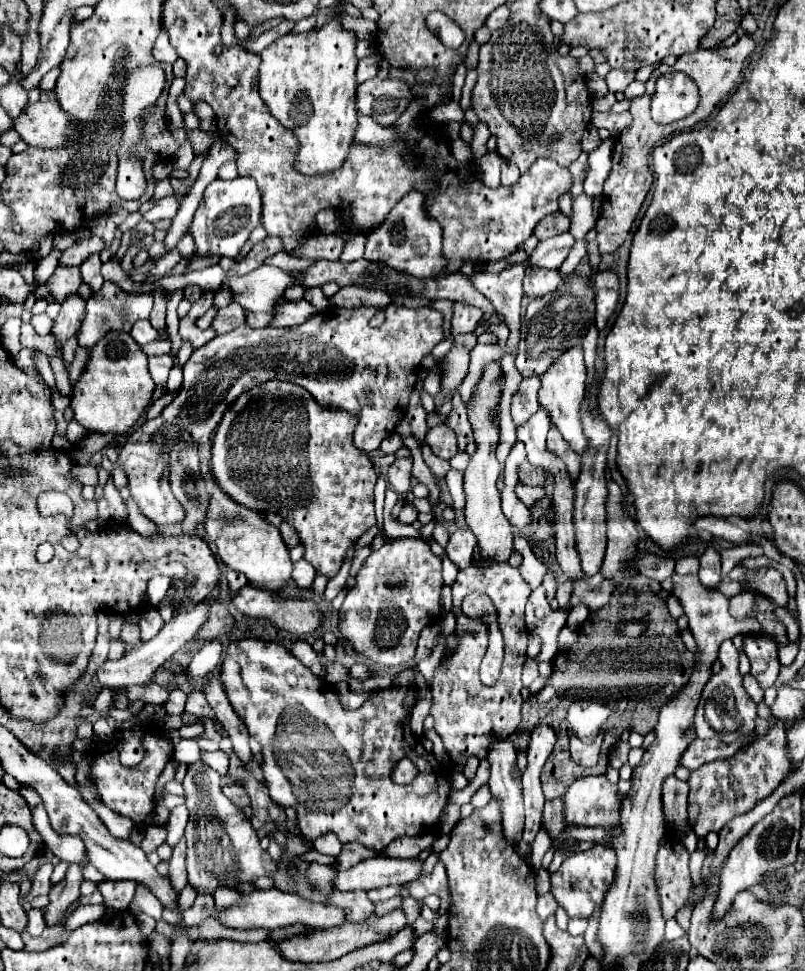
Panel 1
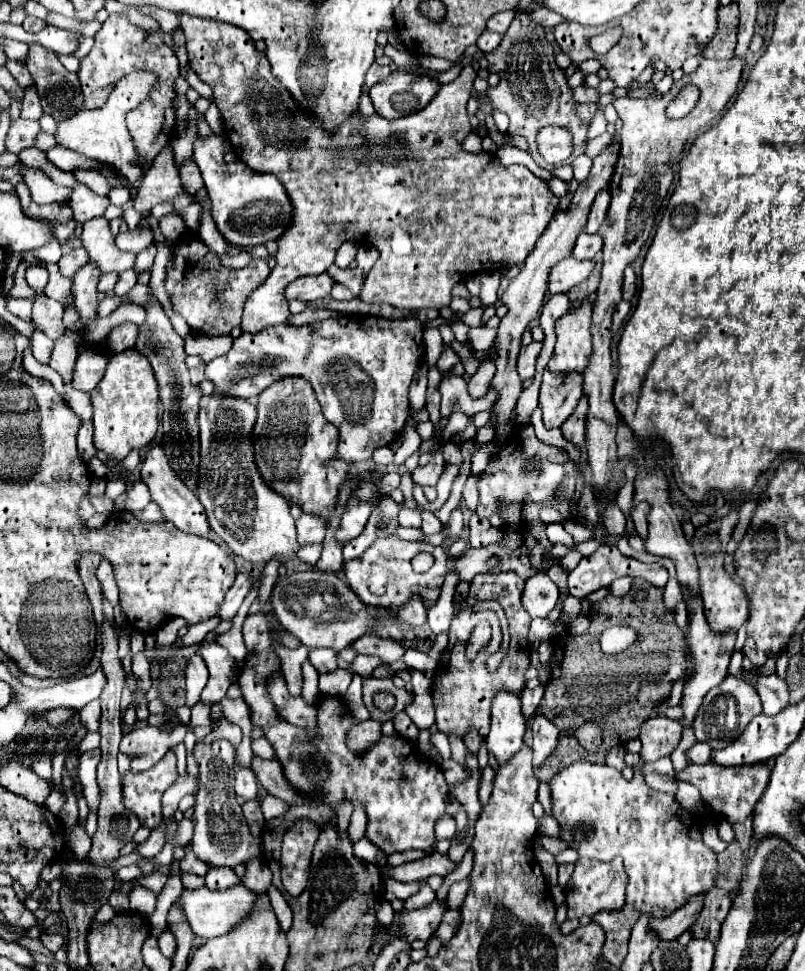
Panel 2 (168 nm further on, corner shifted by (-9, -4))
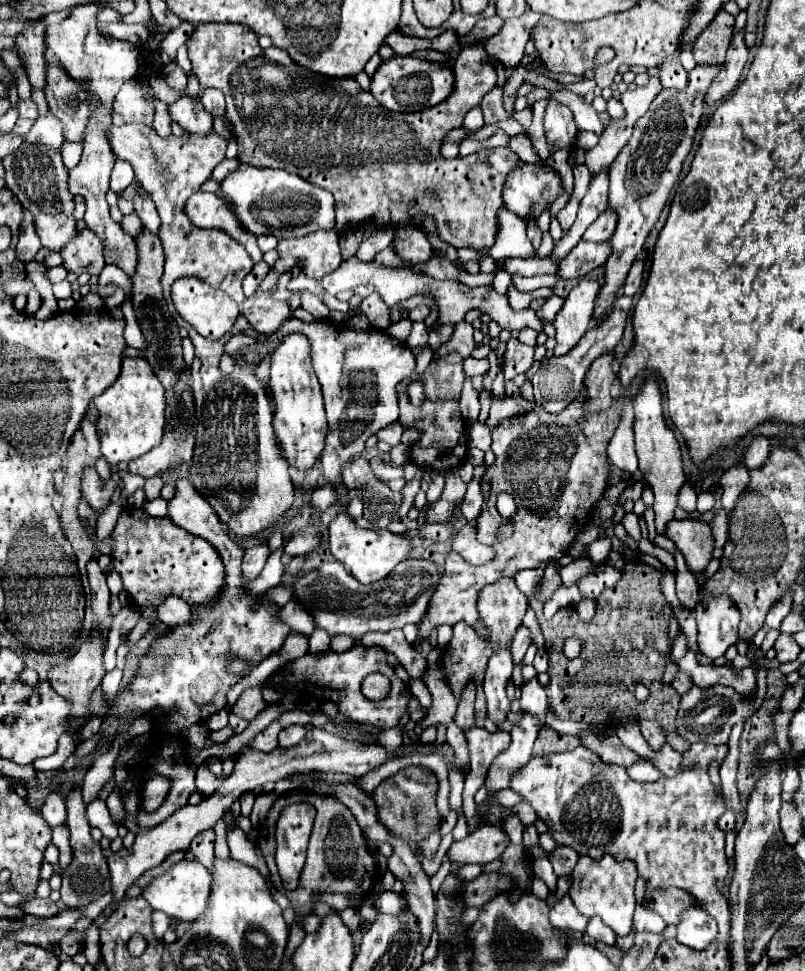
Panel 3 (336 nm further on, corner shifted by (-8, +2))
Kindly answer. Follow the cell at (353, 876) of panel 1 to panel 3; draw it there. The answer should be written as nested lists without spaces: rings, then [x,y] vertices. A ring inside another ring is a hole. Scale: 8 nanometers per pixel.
[[[482,825],[468,837],[452,843],[448,857],[452,863],[490,863],[500,857],[500,853],[510,843],[508,835],[496,825]]]

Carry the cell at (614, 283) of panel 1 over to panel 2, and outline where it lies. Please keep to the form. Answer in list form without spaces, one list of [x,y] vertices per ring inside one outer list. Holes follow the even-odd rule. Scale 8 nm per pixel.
[[[629,265],[625,269],[625,277],[623,277],[623,299],[631,301],[633,295],[635,295],[635,291],[637,291],[637,279],[633,277],[633,267]]]

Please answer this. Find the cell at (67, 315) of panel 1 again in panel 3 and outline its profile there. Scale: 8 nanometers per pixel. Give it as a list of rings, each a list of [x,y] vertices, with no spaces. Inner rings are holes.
[[[88,227],[78,231],[76,237],[62,247],[60,257],[64,259],[64,267],[72,273],[96,275],[104,269],[102,241]]]

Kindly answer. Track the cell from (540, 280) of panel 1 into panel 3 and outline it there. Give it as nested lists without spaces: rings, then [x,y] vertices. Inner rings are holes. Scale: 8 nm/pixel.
[[[580,241],[562,261],[560,261],[560,279],[578,279],[594,271],[596,267],[602,267],[606,259],[610,257],[610,243],[592,243],[592,241]]]

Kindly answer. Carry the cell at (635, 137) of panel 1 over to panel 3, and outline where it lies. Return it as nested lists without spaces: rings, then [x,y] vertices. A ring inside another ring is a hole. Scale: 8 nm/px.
[[[696,65],[688,73],[688,85],[680,91],[676,89],[662,89],[656,99],[652,101],[650,109],[644,117],[640,117],[634,125],[632,139],[628,145],[618,153],[616,161],[610,165],[610,209],[618,213],[618,227],[610,239],[612,255],[606,261],[606,283],[600,289],[596,313],[594,319],[602,317],[606,313],[606,305],[614,301],[616,293],[624,285],[624,279],[630,271],[630,265],[634,263],[638,251],[642,251],[642,245],[658,221],[666,199],[678,181],[682,163],[686,155],[692,149],[694,133],[700,123],[702,111],[704,111],[704,95],[714,77],[718,75],[718,65]]]

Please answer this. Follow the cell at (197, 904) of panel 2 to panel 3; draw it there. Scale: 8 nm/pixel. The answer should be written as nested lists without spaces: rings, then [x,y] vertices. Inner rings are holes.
[[[188,859],[174,863],[166,873],[156,877],[154,881],[150,881],[142,889],[142,897],[146,899],[146,903],[154,911],[162,911],[174,919],[188,921],[188,923],[194,921],[194,917],[198,917],[198,913],[202,913],[202,909],[206,909],[206,897],[208,895],[210,895],[210,873],[208,873],[208,869],[202,863],[188,861]]]

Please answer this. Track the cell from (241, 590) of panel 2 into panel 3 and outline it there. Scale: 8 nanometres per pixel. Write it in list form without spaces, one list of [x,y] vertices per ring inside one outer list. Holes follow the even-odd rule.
[[[262,541],[254,547],[248,547],[246,549],[246,555],[244,555],[244,563],[242,563],[242,569],[244,569],[244,581],[252,581],[260,575],[262,567],[266,565],[266,559],[270,557],[270,547],[268,547],[268,541]]]

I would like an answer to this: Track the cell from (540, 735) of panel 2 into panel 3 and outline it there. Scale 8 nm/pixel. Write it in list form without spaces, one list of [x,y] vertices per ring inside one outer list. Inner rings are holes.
[[[532,677],[532,679],[524,681],[520,707],[522,707],[522,711],[538,713],[538,717],[542,717],[542,721],[544,721],[546,709],[548,709],[548,697],[546,697],[546,689],[540,685],[538,677]]]

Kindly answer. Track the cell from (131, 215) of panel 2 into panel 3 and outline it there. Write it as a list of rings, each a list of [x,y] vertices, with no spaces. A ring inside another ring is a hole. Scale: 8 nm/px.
[[[116,161],[114,165],[114,191],[126,189],[134,179],[132,165],[128,161]]]

